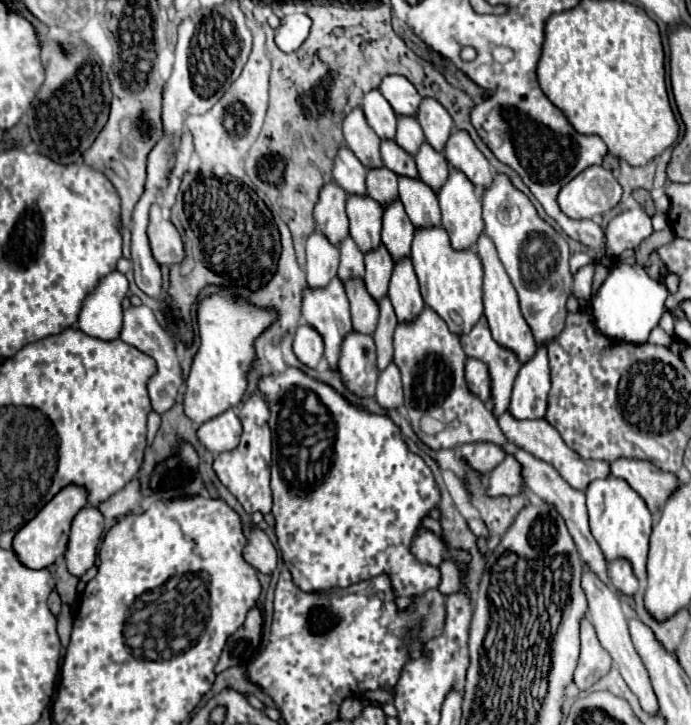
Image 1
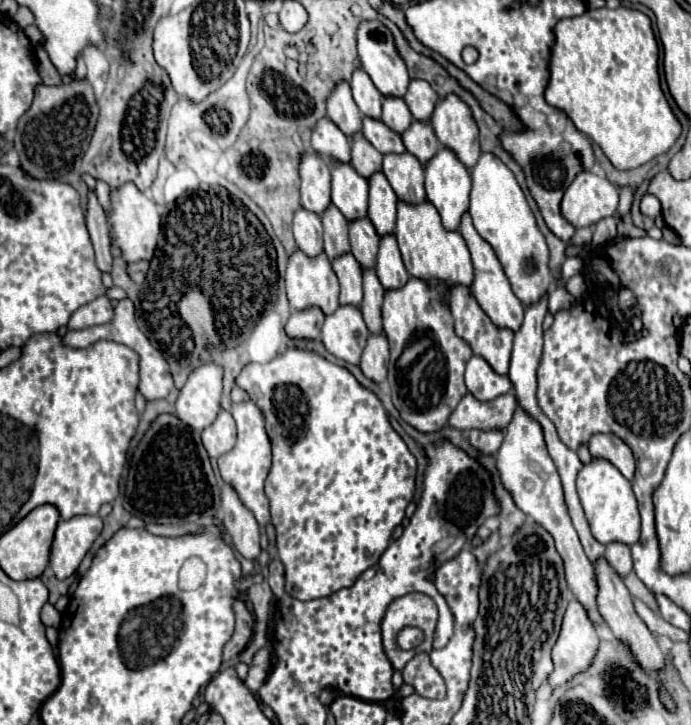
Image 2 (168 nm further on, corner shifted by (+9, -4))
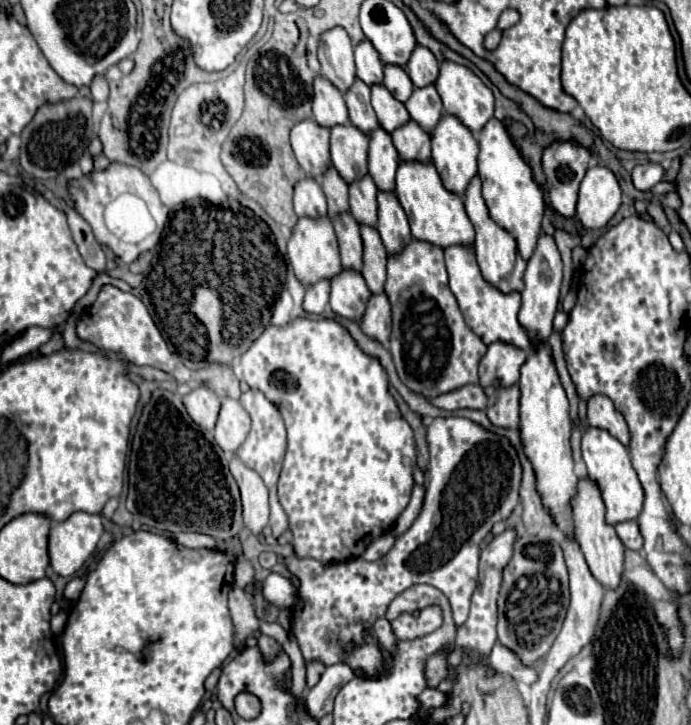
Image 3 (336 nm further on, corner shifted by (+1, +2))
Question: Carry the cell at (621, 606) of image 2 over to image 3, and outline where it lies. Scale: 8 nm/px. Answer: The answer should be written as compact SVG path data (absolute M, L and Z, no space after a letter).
M580 479L578 481L578 493L572 501L572 509L574 509L574 527L576 527L576 541L584 553L584 559L592 571L592 575L596 577L596 581L602 583L602 587L606 589L618 589L620 581L622 581L622 573L624 573L624 545L618 539L616 531L612 525L608 525L604 521L604 501L600 497L598 487L590 481L590 479Z

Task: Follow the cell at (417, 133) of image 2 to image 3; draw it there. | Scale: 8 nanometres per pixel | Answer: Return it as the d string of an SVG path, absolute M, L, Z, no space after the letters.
M434 85L414 89L412 97L406 101L406 109L410 113L410 119L414 119L428 135L432 135L436 121L440 121L440 117L444 115L444 107Z

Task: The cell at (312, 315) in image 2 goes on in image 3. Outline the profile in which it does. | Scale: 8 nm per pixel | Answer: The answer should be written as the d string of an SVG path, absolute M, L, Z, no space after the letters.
M326 279L308 287L306 297L304 297L304 311L322 315L328 305L328 295L330 295L330 281L326 281Z

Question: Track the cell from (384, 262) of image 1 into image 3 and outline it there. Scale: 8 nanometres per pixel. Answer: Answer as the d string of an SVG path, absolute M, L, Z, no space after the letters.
M370 175L350 185L350 213L360 225L376 227L378 205L376 205L376 185Z

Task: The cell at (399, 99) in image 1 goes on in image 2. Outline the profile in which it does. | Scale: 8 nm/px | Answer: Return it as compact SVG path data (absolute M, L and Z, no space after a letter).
M378 19L360 21L360 27L356 31L356 43L358 43L358 57L362 61L362 69L370 75L370 79L374 81L378 91L382 95L404 97L408 83L410 83L410 77L408 77L408 69L406 69L404 59L396 51L396 41L394 41L392 31Z

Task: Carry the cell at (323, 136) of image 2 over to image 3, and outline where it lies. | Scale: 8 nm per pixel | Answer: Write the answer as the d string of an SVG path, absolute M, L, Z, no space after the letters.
M318 77L314 81L314 99L312 99L314 121L332 129L332 125L344 125L348 121L348 109L344 95L326 79Z

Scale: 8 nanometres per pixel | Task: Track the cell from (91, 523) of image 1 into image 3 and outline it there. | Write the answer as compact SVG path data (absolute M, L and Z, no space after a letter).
M84 511L72 513L66 521L52 523L48 537L52 569L62 577L74 575L96 549L102 533L102 517Z

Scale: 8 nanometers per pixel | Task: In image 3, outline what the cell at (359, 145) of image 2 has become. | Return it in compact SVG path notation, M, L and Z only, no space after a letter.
M356 79L356 83L344 95L344 99L348 105L352 125L356 125L356 129L360 129L364 135L372 133L372 129L376 129L378 125L378 119L370 105L370 87L364 85L360 79Z

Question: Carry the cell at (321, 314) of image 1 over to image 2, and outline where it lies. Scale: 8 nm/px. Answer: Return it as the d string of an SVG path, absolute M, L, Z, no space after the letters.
M296 249L288 259L286 293L288 293L288 301L294 309L320 307L326 315L336 311L336 307L338 307L338 283L336 283L336 273L332 271L332 265L330 265L326 253L310 257L304 251Z

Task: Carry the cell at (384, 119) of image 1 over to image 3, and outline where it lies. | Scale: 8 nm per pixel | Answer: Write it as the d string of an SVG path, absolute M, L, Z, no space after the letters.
M364 39L354 49L354 59L356 59L356 77L360 81L364 81L368 87L384 83L384 71L382 71L384 65L370 41Z

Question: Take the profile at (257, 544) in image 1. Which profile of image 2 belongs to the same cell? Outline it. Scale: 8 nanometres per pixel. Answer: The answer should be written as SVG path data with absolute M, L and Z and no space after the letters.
M222 485L222 523L232 537L232 545L246 559L260 555L260 529L254 513L240 501L232 485Z

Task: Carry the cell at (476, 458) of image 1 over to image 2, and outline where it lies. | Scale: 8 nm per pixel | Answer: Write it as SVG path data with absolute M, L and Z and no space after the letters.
M472 429L472 431L468 431L468 439L482 453L496 453L500 449L500 445L502 445L504 431L502 429L490 429L490 431Z

